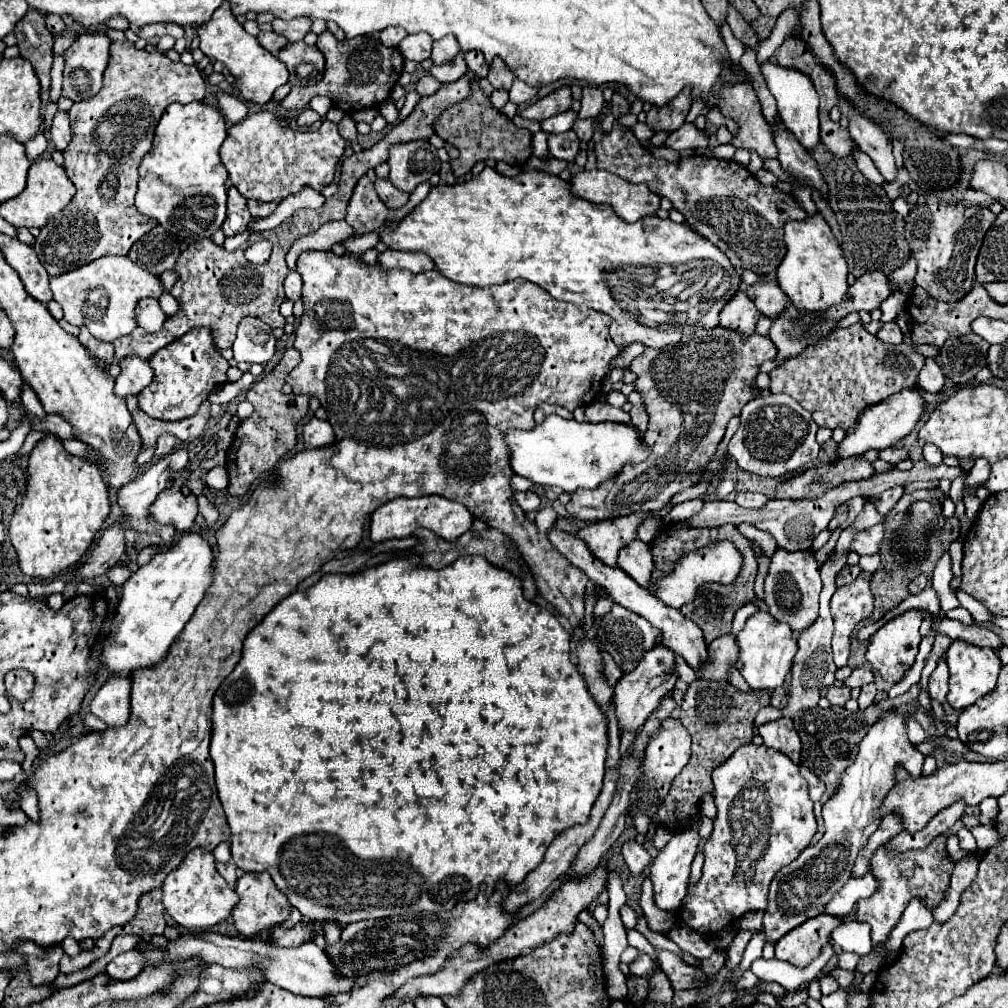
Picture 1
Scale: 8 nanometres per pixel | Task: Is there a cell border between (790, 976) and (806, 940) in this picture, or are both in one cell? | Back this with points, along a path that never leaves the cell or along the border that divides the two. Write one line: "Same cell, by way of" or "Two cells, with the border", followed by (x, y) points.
Two cells, with the border (775, 958), (799, 968), (806, 968), (820, 954), (821, 948), (825, 944), (832, 942)

